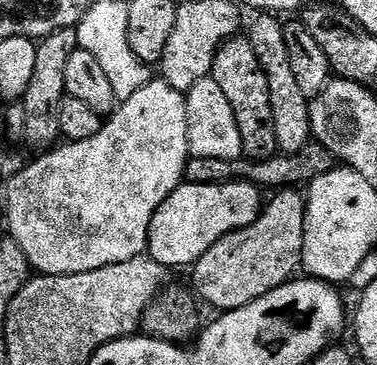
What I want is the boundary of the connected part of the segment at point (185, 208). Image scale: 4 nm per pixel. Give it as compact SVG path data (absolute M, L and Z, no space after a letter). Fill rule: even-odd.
M227 180L218 184L183 183L180 188L182 204L171 198L162 204L153 218L148 254L168 270L186 268L198 263L220 238L237 228L247 228L264 211L263 189L249 180Z

